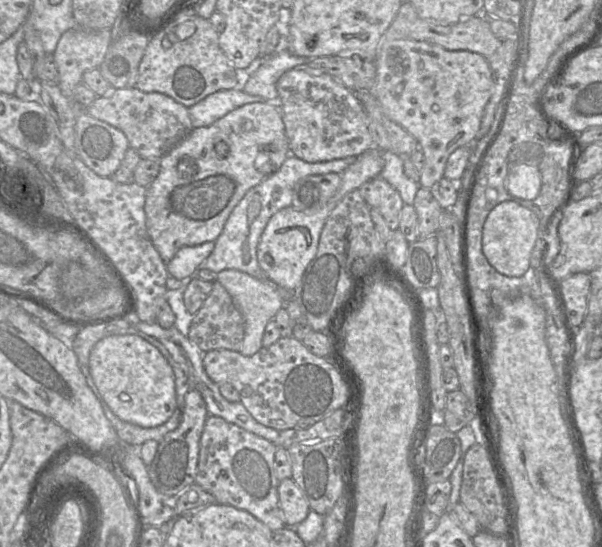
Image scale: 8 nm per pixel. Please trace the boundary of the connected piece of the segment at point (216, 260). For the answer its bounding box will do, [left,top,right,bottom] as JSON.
[167,153,356,281]

